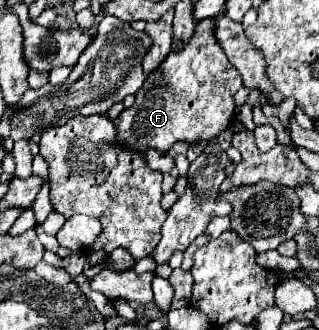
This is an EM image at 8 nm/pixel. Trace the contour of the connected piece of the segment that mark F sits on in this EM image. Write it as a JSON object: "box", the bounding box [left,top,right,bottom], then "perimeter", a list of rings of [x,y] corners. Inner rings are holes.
{"box":[116,18,242,156],"perimeter":[[[212,18],[200,20],[186,50],[168,54],[166,62],[150,74],[136,94],[136,102],[116,118],[116,144],[146,156],[150,148],[166,154],[178,140],[190,144],[224,132],[236,112],[234,94],[242,88],[238,70],[228,62],[212,36]]]}

